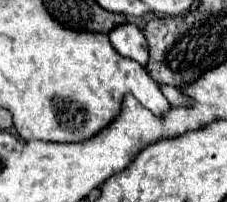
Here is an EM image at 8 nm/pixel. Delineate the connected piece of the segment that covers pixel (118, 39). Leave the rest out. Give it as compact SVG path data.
M131 23L119 25L109 33L109 41L115 47L115 51L121 53L123 57L129 57L141 65L147 65L147 41L139 27Z

